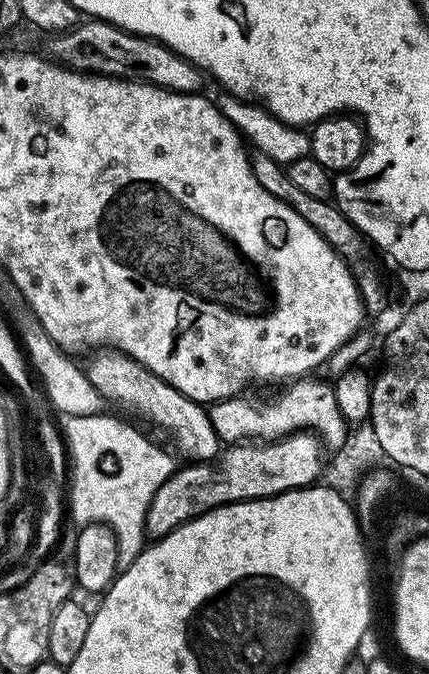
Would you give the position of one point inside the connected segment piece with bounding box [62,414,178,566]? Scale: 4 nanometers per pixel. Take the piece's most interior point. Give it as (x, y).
(115, 470)

